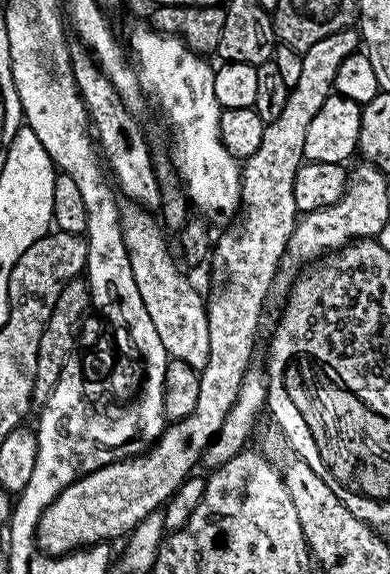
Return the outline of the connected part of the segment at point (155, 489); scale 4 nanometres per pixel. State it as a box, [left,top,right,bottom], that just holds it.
[36,26,360,556]

